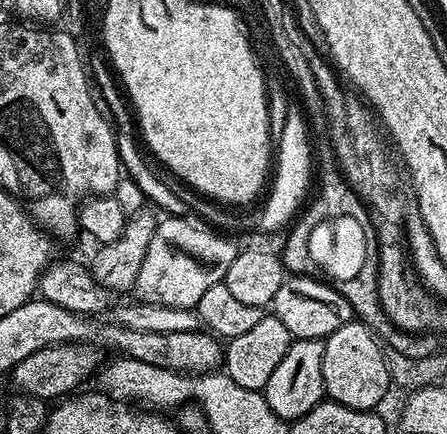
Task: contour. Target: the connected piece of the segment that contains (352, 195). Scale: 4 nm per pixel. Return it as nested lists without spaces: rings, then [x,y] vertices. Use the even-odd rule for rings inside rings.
[[[317,146],[314,151],[316,162],[316,186],[318,193],[316,197],[307,204],[307,207],[299,214],[299,217],[289,228],[289,233],[283,249],[280,249],[281,263],[285,272],[293,276],[319,276],[324,275],[326,268],[324,265],[317,264],[310,253],[311,232],[314,227],[319,226],[323,220],[334,219],[336,217],[352,217],[359,222],[365,230],[369,230],[372,225],[372,215],[363,198],[356,194],[353,187],[347,183],[342,169],[339,169],[338,157],[332,147]]]

